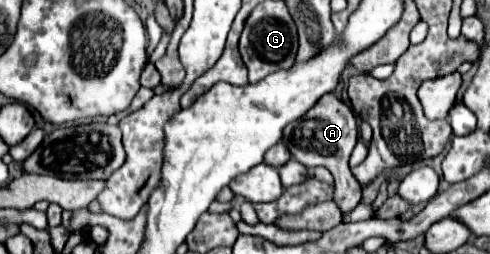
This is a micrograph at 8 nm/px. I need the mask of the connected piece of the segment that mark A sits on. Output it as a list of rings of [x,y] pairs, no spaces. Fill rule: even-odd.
[[[334,94],[322,96],[298,122],[292,122],[290,126],[286,126],[282,142],[286,142],[288,150],[300,164],[308,168],[326,166],[332,172],[336,182],[334,202],[342,212],[350,212],[362,200],[360,184],[348,166],[348,158],[358,142],[358,124],[352,108],[348,108],[340,98],[336,98]]]

